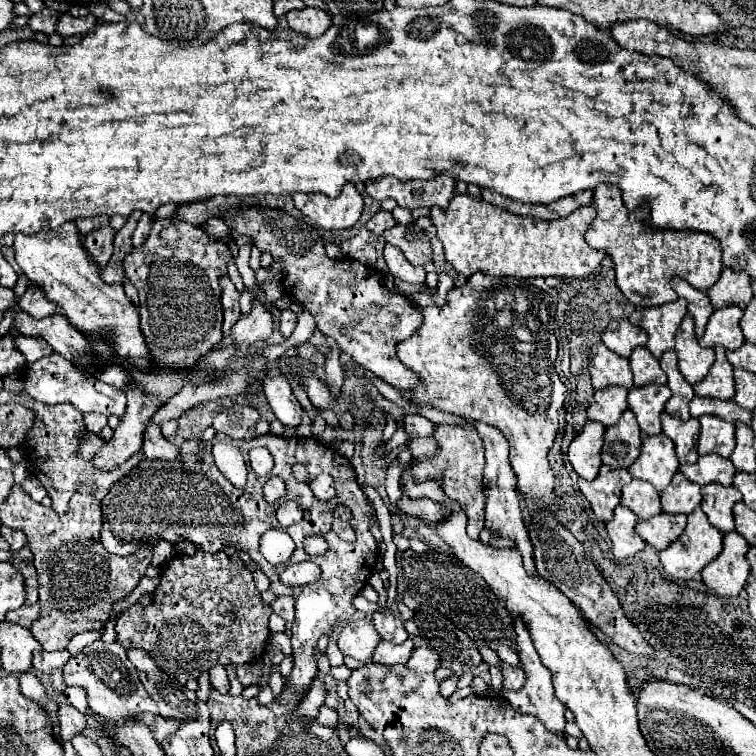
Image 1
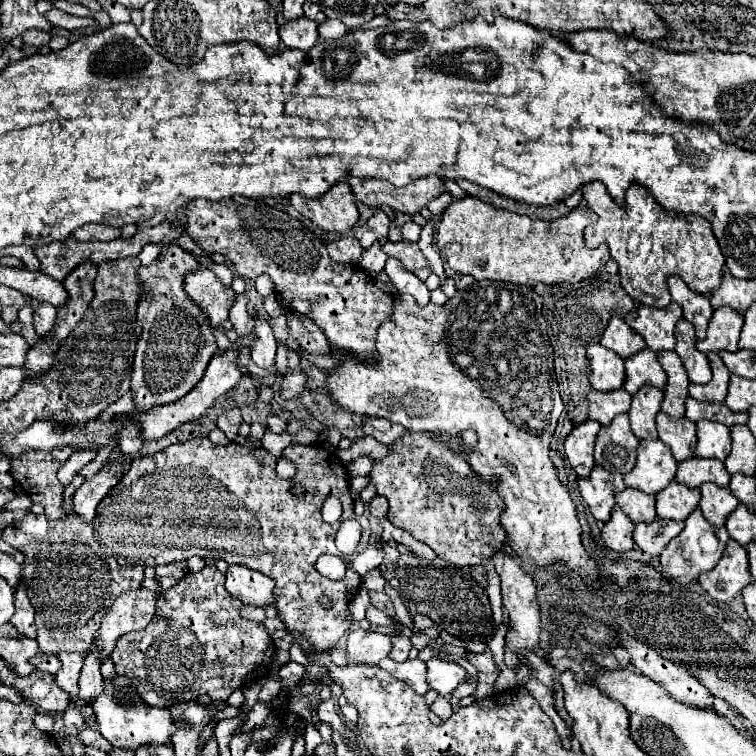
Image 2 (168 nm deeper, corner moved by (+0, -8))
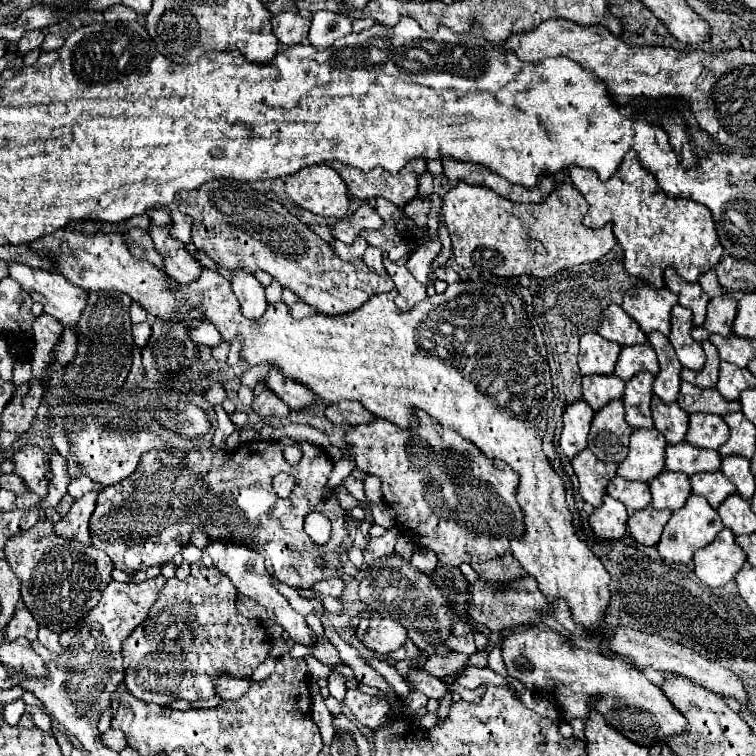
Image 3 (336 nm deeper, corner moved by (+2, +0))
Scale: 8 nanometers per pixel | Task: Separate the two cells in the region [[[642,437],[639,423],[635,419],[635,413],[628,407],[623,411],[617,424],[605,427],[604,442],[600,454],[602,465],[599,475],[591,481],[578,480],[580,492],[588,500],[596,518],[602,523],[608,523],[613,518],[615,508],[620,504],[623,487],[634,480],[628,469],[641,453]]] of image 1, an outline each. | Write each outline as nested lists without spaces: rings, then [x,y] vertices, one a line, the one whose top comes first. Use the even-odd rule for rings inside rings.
[[[628,407],[617,424],[605,427],[600,454],[602,464],[610,468],[629,469],[641,453],[642,437],[635,413]]]
[[[602,464],[599,475],[593,480],[578,480],[580,492],[588,500],[594,515],[602,523],[613,518],[615,508],[620,504],[622,489],[634,478],[625,468],[610,468]]]

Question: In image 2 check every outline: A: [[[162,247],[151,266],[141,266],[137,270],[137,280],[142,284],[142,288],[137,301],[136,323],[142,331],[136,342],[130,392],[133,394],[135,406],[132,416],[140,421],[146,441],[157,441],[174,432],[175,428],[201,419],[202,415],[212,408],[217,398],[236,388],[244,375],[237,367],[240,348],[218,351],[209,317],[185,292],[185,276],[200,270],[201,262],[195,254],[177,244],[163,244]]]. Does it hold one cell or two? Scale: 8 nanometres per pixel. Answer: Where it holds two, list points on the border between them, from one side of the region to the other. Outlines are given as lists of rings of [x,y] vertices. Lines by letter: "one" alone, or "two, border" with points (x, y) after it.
A: two, border (218, 351), (209, 360), (200, 380), (186, 394), (165, 405), (147, 411), (135, 411)

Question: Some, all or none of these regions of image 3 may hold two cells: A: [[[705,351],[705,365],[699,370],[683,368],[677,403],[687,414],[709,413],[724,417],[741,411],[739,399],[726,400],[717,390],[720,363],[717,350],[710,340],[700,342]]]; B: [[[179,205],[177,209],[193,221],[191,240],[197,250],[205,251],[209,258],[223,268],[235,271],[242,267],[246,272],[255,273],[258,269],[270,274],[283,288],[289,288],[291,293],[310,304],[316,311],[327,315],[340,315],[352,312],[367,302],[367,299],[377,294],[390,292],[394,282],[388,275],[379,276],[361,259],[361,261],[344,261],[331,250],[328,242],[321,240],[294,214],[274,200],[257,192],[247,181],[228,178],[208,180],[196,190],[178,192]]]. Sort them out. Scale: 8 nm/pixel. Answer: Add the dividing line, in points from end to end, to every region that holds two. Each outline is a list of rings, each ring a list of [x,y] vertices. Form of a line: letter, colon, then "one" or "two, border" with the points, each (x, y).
A: two, border (681, 381), (689, 381), (700, 387), (715, 387)
B: one

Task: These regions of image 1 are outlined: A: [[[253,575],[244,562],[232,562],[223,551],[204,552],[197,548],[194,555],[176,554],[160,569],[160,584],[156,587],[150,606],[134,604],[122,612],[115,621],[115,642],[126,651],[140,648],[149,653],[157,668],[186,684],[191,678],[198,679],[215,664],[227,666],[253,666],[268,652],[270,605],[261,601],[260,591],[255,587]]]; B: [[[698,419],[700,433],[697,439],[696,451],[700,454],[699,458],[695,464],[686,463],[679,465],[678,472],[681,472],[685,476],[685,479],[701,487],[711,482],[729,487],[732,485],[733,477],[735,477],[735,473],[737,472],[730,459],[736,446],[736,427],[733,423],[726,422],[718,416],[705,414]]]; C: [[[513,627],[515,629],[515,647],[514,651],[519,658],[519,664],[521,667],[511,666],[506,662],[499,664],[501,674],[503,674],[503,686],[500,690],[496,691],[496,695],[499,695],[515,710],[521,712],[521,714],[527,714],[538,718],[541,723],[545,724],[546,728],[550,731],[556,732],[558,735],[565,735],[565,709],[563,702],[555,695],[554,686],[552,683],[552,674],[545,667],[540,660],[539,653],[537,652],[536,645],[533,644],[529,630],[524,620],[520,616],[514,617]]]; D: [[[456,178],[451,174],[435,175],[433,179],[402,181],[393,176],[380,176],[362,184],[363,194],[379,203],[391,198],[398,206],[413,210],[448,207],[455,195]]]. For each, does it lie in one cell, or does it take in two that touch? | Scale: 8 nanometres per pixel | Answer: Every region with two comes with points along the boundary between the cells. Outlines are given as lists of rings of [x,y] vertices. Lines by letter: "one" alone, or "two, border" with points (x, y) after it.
A: one
B: two, border (700, 455), (716, 453), (729, 458)
C: two, border (520, 667), (524, 674), (524, 683), (516, 690), (504, 687)
D: one

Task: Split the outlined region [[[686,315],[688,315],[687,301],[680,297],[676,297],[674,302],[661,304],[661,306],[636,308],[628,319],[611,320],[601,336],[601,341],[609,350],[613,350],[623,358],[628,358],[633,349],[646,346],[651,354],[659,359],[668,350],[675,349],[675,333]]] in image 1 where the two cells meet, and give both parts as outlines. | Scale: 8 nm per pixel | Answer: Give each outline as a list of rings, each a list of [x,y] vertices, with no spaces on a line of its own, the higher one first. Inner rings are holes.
[[[676,297],[674,302],[661,306],[636,308],[628,319],[633,325],[645,330],[648,337],[646,347],[659,359],[668,350],[675,349],[675,333],[686,315],[687,301]]]
[[[614,319],[607,325],[601,341],[618,356],[628,358],[633,349],[646,346],[648,337],[645,330],[633,325],[629,319]]]

